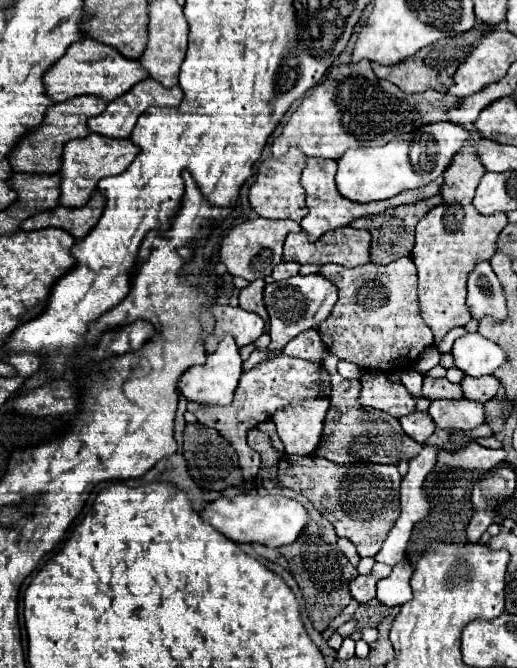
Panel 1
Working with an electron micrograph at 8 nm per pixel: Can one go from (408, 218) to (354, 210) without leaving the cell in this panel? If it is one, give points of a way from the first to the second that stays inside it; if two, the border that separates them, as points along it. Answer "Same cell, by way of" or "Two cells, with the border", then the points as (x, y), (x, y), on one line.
Two cells, with the border (350, 225), (358, 218), (383, 214), (386, 210), (413, 204), (439, 193)

